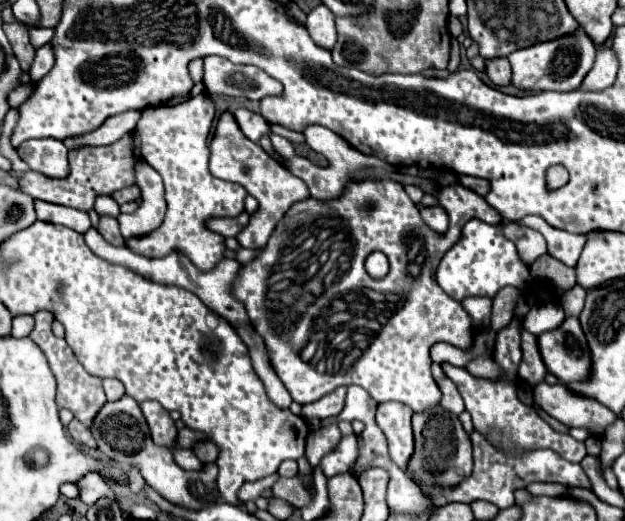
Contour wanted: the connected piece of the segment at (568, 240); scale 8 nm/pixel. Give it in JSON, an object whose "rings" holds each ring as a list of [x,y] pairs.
{"rings":[[[536,215],[524,216],[518,220],[518,224],[524,224],[528,228],[538,230],[546,242],[548,242],[548,254],[556,260],[564,262],[566,266],[576,266],[578,256],[582,252],[582,246],[586,243],[586,235],[570,234],[564,230],[556,230],[550,224],[546,224],[544,218]]]}

